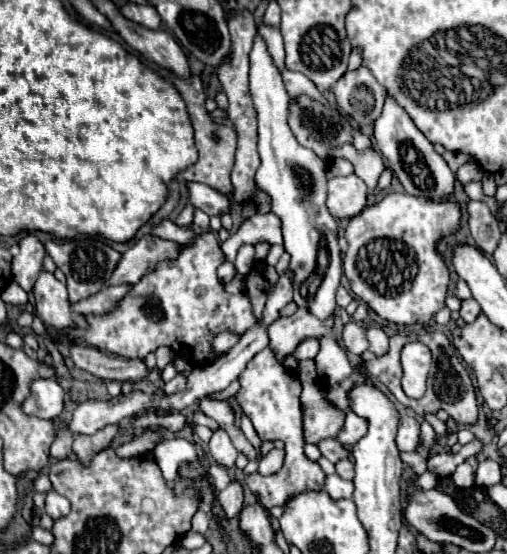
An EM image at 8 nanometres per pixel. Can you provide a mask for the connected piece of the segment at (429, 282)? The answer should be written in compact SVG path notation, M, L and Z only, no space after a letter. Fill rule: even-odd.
M386 195L372 207L366 207L360 215L352 217L344 237L348 241L348 251L344 253L344 275L350 281L350 287L356 297L366 301L382 319L412 325L412 323L428 323L434 313L444 307L446 289L450 281L448 267L442 257L434 251L436 241L444 233L452 233L460 223L460 207L454 201L428 201L412 195Z

